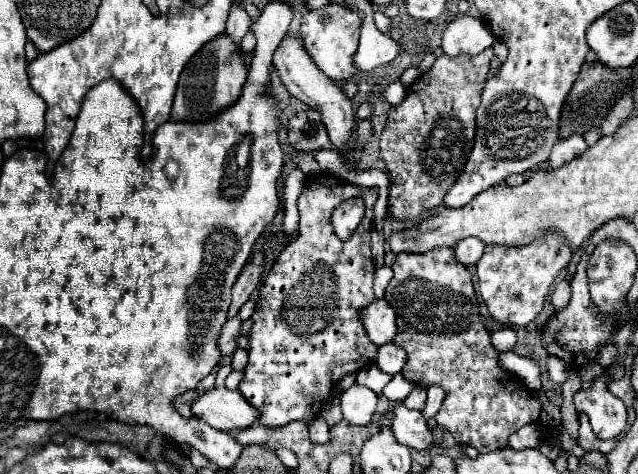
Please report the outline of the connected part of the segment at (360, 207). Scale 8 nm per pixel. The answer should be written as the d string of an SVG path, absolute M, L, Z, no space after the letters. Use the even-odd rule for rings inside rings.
M350 197L350 199L344 199L332 211L330 221L332 221L332 227L337 225L337 236L342 241L346 241L356 231L362 217L364 217L364 199L362 197Z

